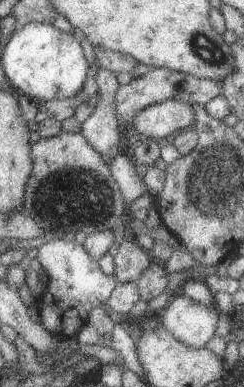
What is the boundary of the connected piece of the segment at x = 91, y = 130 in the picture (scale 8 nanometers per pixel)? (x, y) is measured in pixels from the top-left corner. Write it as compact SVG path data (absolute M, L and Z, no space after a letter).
M100 68L96 77L98 103L93 113L82 123L81 129L90 146L101 154L105 163L110 164L117 155L115 147L120 146L121 133L116 112L116 93L120 86L117 74Z

